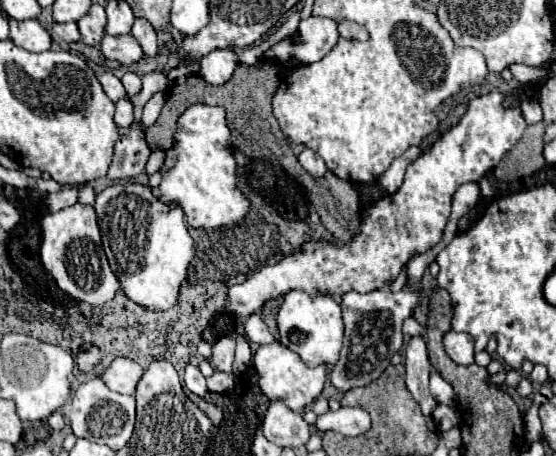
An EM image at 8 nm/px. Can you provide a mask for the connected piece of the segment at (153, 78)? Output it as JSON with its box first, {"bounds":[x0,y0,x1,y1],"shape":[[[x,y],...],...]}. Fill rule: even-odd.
{"bounds":[131,72,167,122],"shape":[[[151,72],[142,77],[141,92],[131,98],[134,105],[134,122],[141,120],[142,111],[147,101],[153,94],[165,91],[167,83],[166,75],[163,75],[161,72]]]}

